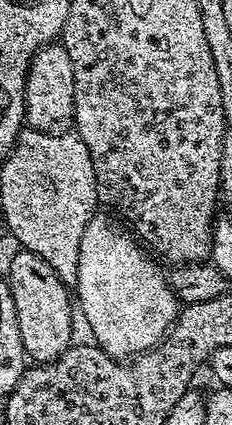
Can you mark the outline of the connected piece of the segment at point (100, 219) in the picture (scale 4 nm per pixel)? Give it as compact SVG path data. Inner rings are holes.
M95 214L91 222L87 222L87 230L83 230L83 242L79 242L79 274L75 285L75 300L79 305L80 315L81 312L85 315L85 320L93 331L92 339L97 347L116 360L125 360L155 347L166 336L169 327L177 321L179 301L169 284L168 275L164 271L161 273L162 265L138 243L134 233L123 226L120 219L112 215L101 215Z

